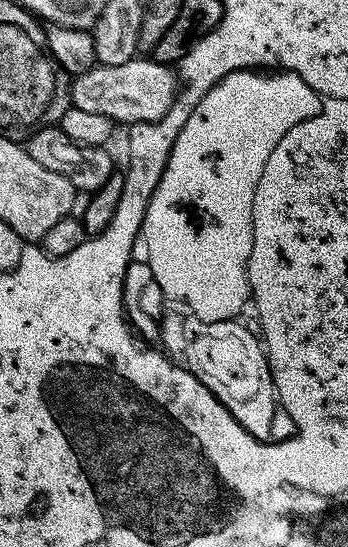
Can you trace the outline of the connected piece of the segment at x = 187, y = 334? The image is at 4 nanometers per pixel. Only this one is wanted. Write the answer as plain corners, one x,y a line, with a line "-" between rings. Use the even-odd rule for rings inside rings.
270,70
270,71
263,71
260,74
239,74
235,75
231,72
228,73
220,82
219,84
214,84
208,94
205,95
204,98
200,98
200,102
198,105
194,107
192,110
192,114
188,118
188,122
184,122
184,130
180,130
180,134
176,138
176,142
172,146
172,150
170,151
170,157
168,158
168,162
166,163
165,170
162,171
162,177
160,178
160,182
156,186
156,190
152,194
152,198
148,202
148,210
144,214
144,222
142,223
142,230
140,233
140,243
143,248
146,248
148,250
148,259
150,259
151,265
154,268
155,276
158,277
158,280
161,281
160,288
165,289
165,294
168,294
172,297
174,302
176,303
182,303
184,306
188,306
188,310
184,312
182,310
182,336
178,336
178,328
170,328
170,336
166,336
166,342
168,342
168,346
170,346
170,349
168,349
165,352
165,355
169,356
171,360
174,361
176,364
192,364
192,368
202,376
202,384
203,382
208,382
208,386
212,386
212,391
210,392
212,394
212,398
215,399
217,403
219,403
219,407
221,407
221,413
225,417
229,417
229,421
233,424
239,424
239,427
242,427
243,431
246,431
247,434
252,434
253,436
260,436
260,435
268,435
270,436
270,428
272,426
276,426
280,420
288,420
288,412
285,409
285,402
284,398
280,398
280,385
276,382
276,374
273,372
273,363
272,358
269,357
269,351
268,351
268,337
267,337
267,331
264,330
264,325
262,322
262,319
260,318
260,310
258,309
258,304
255,298
255,295
252,294
252,286
248,286
247,284
242,284
240,288
240,292
243,294
248,294
248,298
244,300
244,304
240,306
240,310
236,310
235,301
236,301
236,289
234,290
234,284
236,285
236,282
242,281
242,256
246,256
246,248
249,248
249,240
250,240
250,229
249,229
249,222
250,222
250,192
254,192
254,180
258,180
258,172
262,172
262,160
266,160
266,152
270,152
270,148
274,148
274,140
278,140
278,136
282,136
282,132
285,132
286,130
286,124
293,124
294,120
301,119
302,116
309,116
309,114
312,113
312,111
317,111
317,105
318,100
314,100
314,92
312,91
312,86
308,84
300,76
298,72
288,72
285,70
-
235,310
238,312
238,318
232,318
228,324
226,324
226,330
224,330
224,336
222,336
222,332
216,336
194,336
192,332
190,332
190,324
198,324
200,322
200,318
212,318
212,319
220,319
225,318
229,313
235,312

